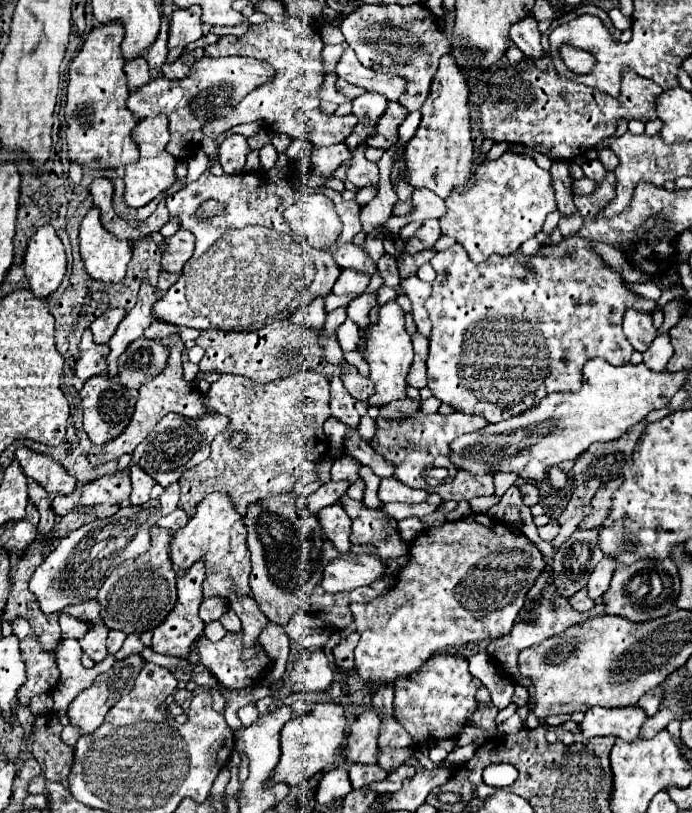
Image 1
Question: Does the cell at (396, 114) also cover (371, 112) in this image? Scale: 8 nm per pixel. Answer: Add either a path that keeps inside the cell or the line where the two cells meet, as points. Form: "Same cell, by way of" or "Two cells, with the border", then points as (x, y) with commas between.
Two cells, with the border (367, 144), (367, 140), (376, 134), (376, 125), (382, 118), (382, 115), (385, 115), (389, 102)

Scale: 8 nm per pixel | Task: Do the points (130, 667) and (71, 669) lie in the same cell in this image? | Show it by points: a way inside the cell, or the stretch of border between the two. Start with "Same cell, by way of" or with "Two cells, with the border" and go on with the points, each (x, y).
Two cells, with the border (67, 715), (68, 707), (71, 706), (72, 701), (84, 689), (87, 689), (87, 686), (92, 684), (98, 675), (109, 671), (115, 662)

